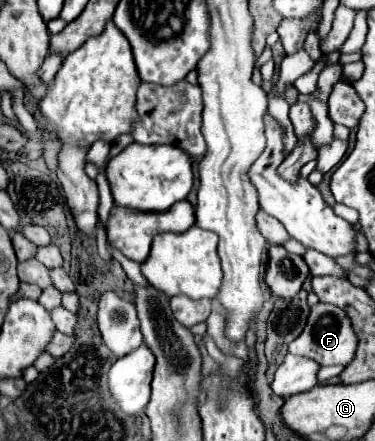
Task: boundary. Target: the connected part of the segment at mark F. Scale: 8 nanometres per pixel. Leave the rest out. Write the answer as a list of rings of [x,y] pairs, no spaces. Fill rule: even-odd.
[[[314,304],[312,312],[308,316],[308,322],[304,326],[304,332],[288,346],[288,352],[298,354],[298,356],[308,356],[316,360],[320,366],[334,366],[334,364],[350,364],[356,352],[358,338],[352,330],[352,324],[348,322],[348,314],[344,310],[330,306],[330,304]]]

